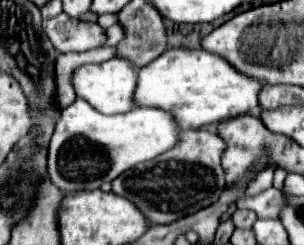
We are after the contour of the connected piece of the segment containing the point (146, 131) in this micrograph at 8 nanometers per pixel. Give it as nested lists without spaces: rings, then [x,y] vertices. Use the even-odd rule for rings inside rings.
[[[76,100],[68,108],[62,110],[60,120],[56,122],[48,152],[48,174],[52,184],[56,184],[62,192],[78,192],[78,190],[96,190],[102,182],[112,182],[116,176],[126,172],[128,168],[134,168],[136,164],[144,160],[152,160],[160,156],[160,152],[166,152],[172,148],[178,140],[180,128],[176,126],[176,120],[168,116],[168,112],[160,112],[158,108],[132,108],[130,112],[124,114],[114,114],[114,116],[104,116],[96,112],[86,100]]]

